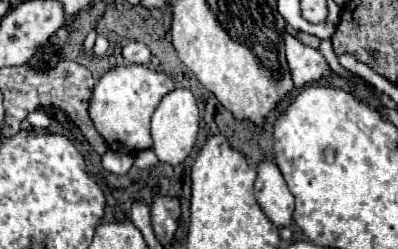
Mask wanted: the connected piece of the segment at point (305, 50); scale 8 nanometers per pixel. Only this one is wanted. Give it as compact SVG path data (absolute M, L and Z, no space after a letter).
M295 35L285 37L285 49L287 49L287 63L289 63L291 79L297 87L303 87L305 83L331 75L329 65L323 59L323 55L317 49L303 45Z

